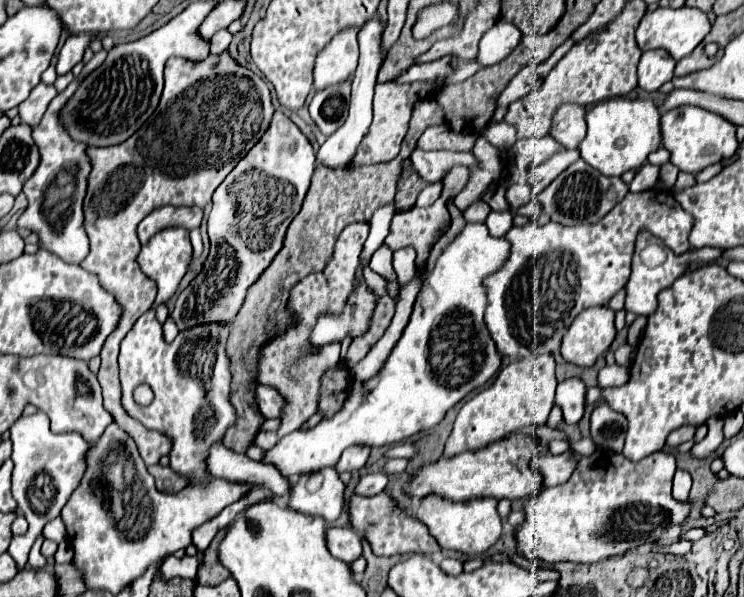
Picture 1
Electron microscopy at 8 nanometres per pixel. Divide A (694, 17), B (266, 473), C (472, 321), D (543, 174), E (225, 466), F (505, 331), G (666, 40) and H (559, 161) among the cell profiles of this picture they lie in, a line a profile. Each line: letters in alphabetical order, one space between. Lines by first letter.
A G
B E
C
D H
F

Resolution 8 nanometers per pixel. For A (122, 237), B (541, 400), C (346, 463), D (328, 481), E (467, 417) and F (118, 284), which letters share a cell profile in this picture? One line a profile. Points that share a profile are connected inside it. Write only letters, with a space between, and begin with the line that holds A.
A F
B E
C
D

